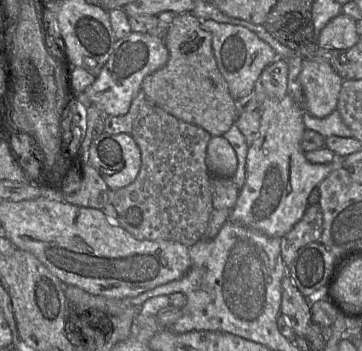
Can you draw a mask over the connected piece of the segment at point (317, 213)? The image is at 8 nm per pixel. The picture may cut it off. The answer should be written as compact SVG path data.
M309 205L303 217L281 237L281 256L287 267L293 262L301 247L316 241L321 236L322 225L323 212L320 205Z

